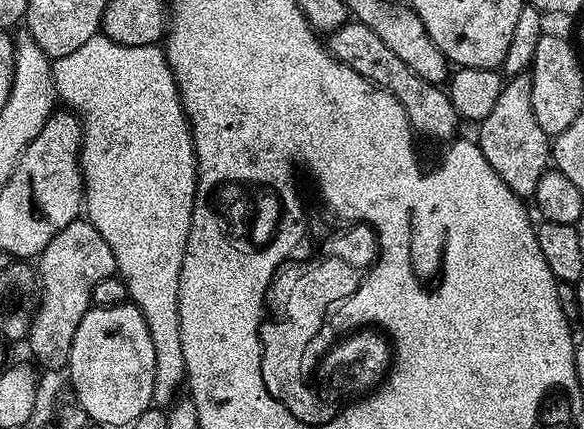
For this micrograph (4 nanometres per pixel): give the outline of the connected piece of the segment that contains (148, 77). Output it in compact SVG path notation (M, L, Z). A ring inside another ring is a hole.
M98 33L86 41L74 53L66 53L66 57L55 60L52 65L52 76L59 102L71 111L80 120L82 138L80 141L80 171L84 174L84 206L87 222L102 233L106 245L114 253L116 270L119 278L123 279L128 287L128 299L142 313L146 321L146 329L150 329L150 341L154 344L154 393L152 402L156 405L168 405L177 398L182 384L185 382L184 370L186 357L182 357L182 329L178 321L178 277L182 273L182 257L186 253L186 241L190 237L190 225L194 213L194 197L196 196L196 150L192 140L192 127L184 112L184 106L178 93L178 85L174 73L168 64L168 57L164 54L163 46L151 43L150 45L118 45L110 41L103 33Z

